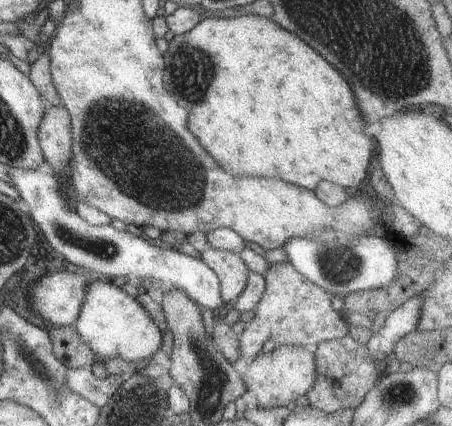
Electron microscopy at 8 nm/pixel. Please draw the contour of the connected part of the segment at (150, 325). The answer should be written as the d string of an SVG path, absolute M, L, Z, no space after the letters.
M93 276L74 327L81 340L101 359L122 358L126 361L151 359L161 348L162 330L149 313L121 289L120 281Z

